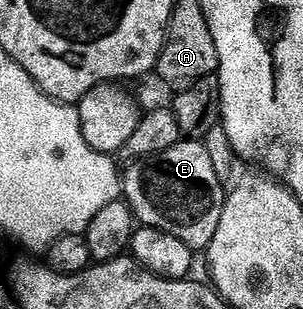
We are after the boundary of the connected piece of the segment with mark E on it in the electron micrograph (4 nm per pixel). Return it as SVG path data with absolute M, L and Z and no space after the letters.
M182 139L168 151L163 151L144 161L135 161L123 173L123 199L131 207L134 218L144 228L167 231L167 235L175 235L175 239L183 239L187 247L195 251L208 250L211 239L215 239L215 230L219 227L219 219L223 215L226 186L221 186L221 177L217 174L217 165L209 154L205 141Z

